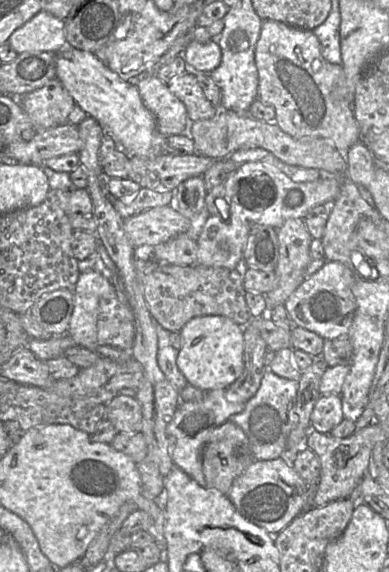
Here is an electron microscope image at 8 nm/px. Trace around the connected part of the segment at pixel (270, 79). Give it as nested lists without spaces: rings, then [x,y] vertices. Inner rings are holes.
[[[263,20],[260,36],[256,44],[255,49],[255,63],[258,70],[259,76],[259,85],[258,85],[258,96],[259,99],[265,104],[272,106],[276,111],[275,123],[287,134],[292,136],[293,138],[303,138],[303,137],[317,137],[323,138],[331,141],[334,146],[337,148],[339,152],[342,154],[346,154],[348,150],[357,142],[362,140],[363,132],[356,121],[354,116],[354,111],[352,107],[352,103],[335,99],[332,95],[334,88],[339,83],[340,78],[343,75],[343,66],[342,64],[332,64],[328,62],[321,53],[321,44],[317,36],[313,33],[312,30],[301,29],[291,25],[288,25],[283,22],[275,21],[275,20]]]

